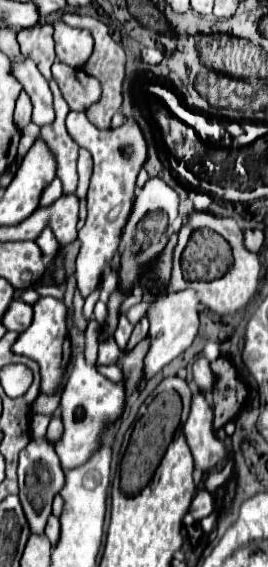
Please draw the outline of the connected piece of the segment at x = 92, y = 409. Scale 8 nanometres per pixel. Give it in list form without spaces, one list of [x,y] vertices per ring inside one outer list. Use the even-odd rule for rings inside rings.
[[[72,317],[68,319],[68,325],[70,325],[68,327],[70,335],[76,339],[78,357],[76,357],[74,371],[72,371],[66,387],[64,387],[62,403],[60,403],[62,405],[64,433],[60,435],[60,441],[56,443],[56,453],[60,457],[60,465],[62,465],[64,471],[78,467],[78,465],[86,463],[88,457],[92,457],[92,453],[98,449],[100,429],[106,423],[112,423],[112,421],[120,419],[120,415],[124,411],[124,401],[126,401],[124,385],[122,383],[112,383],[106,377],[102,377],[96,371],[96,367],[86,365],[86,361],[84,361],[84,335],[78,333],[78,329],[72,323]]]

